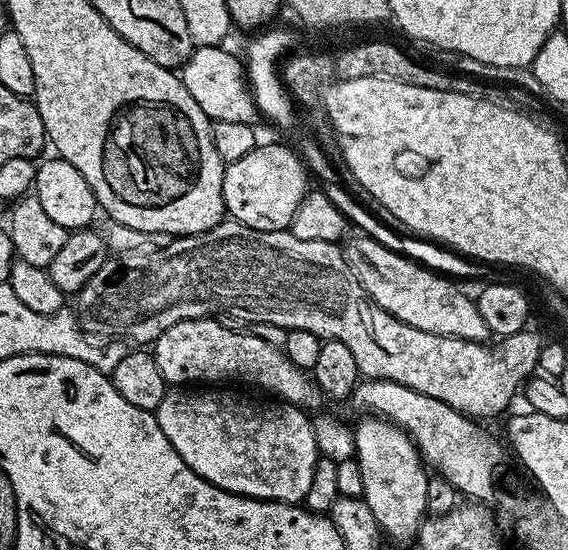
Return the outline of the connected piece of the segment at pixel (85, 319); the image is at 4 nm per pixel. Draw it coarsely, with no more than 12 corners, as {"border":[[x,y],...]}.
{"border":[[233,221],[111,254],[83,331],[153,344],[246,306],[348,345],[359,376],[471,417],[535,374],[370,302],[338,243]]}

